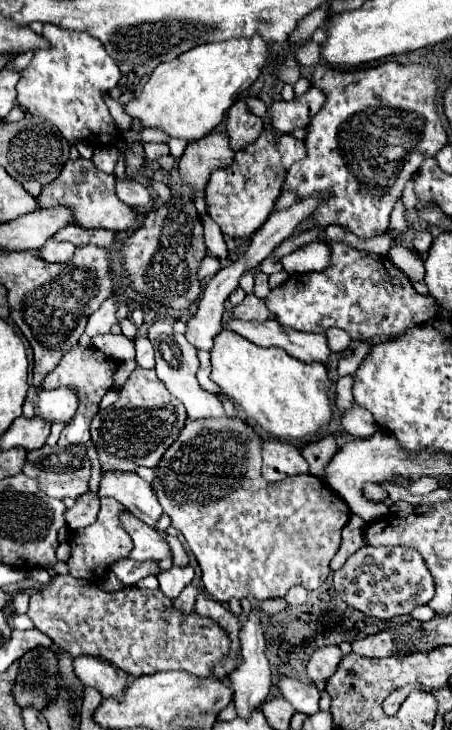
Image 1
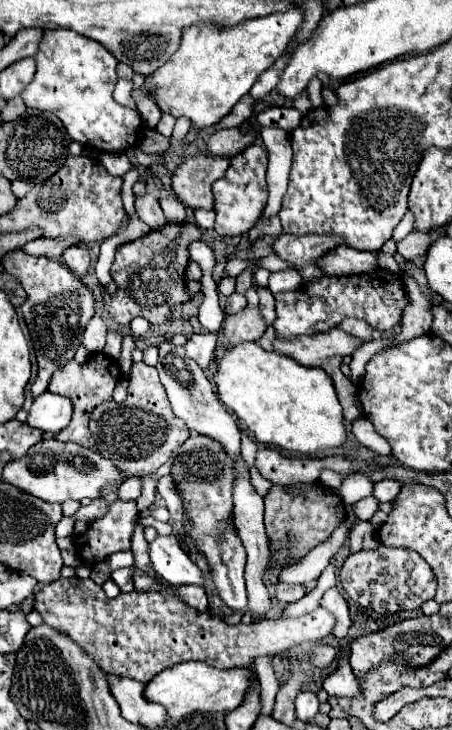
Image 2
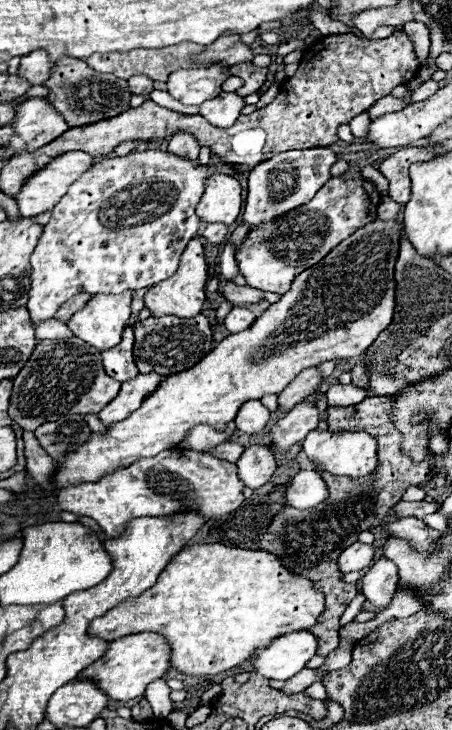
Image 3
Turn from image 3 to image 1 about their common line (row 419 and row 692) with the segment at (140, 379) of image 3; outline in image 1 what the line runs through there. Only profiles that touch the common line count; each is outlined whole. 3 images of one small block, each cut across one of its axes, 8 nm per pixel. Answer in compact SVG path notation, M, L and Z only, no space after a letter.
M80 656L74 660L74 672L82 680L84 686L96 688L104 698L122 700L128 688L128 674L114 664L106 664L94 656Z

